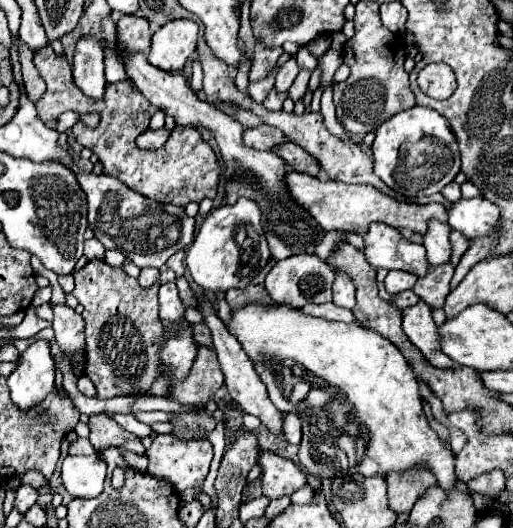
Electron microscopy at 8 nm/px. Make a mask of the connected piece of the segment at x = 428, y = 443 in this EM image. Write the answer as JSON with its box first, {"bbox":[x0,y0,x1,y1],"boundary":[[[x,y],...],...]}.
{"bbox":[226,302,456,490],"boundary":[[[248,302],[246,306],[240,306],[238,310],[234,310],[226,328],[242,344],[244,352],[254,362],[256,374],[262,376],[268,388],[268,398],[282,412],[298,414],[300,410],[290,400],[286,400],[284,390],[280,388],[276,380],[276,372],[268,366],[270,360],[292,360],[300,364],[306,372],[312,372],[314,376],[326,380],[330,386],[338,388],[340,394],[352,406],[348,414],[336,414],[336,422],[332,422],[332,426],[312,426],[306,416],[302,418],[302,442],[300,442],[298,456],[300,456],[300,466],[306,472],[318,478],[336,478],[342,474],[352,474],[352,472],[358,472],[364,476],[376,476],[376,474],[388,474],[390,470],[400,472],[416,464],[426,464],[428,470],[434,472],[440,488],[452,490],[456,486],[454,452],[428,426],[428,420],[422,410],[422,400],[418,396],[418,382],[416,382],[414,370],[410,368],[402,352],[398,352],[396,346],[388,342],[384,336],[360,324],[332,322],[326,318],[304,314],[300,308],[292,308],[290,304],[262,304],[262,302]]]}

